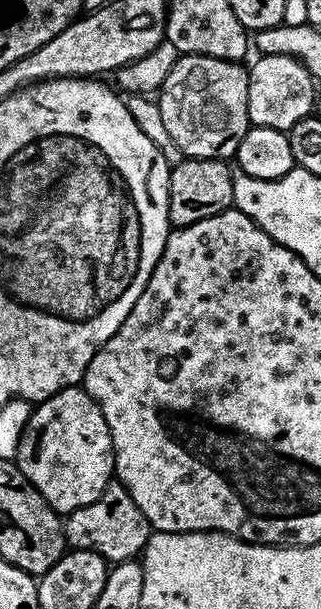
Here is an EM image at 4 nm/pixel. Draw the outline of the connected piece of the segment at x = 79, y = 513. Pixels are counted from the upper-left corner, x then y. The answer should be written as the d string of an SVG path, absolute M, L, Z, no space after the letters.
M117 479L111 480L110 484L106 486L106 490L100 495L100 499L96 499L96 503L88 503L84 507L73 509L70 513L65 514L64 524L66 543L70 549L92 551L108 563L135 560L145 550L152 532L151 523L144 515L144 511L140 511L140 507L136 507L136 499L132 499L132 495L125 485Z

